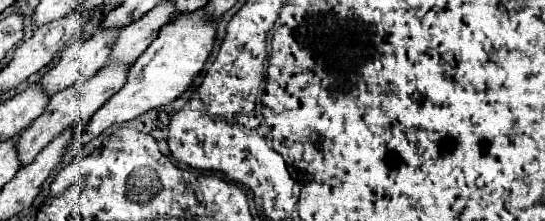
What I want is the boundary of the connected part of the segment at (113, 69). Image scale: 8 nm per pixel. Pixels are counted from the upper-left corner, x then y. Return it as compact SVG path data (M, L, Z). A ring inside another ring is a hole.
M107 63L103 69L99 69L99 73L95 73L91 79L83 81L83 83L77 83L73 87L67 87L63 89L61 93L55 93L49 101L49 105L45 107L43 115L39 115L31 127L27 127L23 133L21 133L21 139L19 139L19 159L23 165L31 163L35 159L35 155L47 147L57 135L61 135L69 125L77 125L77 123L87 123L93 113L103 107L103 103L113 97L125 83L127 83L127 75L131 71L133 63Z

